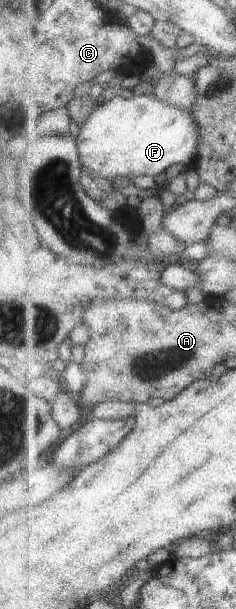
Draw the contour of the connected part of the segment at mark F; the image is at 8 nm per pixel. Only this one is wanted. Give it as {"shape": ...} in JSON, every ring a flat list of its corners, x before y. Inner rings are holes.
{"shape":[[155,94,135,95,130,99,116,96,98,105,80,127,77,140,82,169,112,181,118,177,156,177,166,173,172,165,191,167,195,165,197,147,203,138,193,109,180,109]]}

